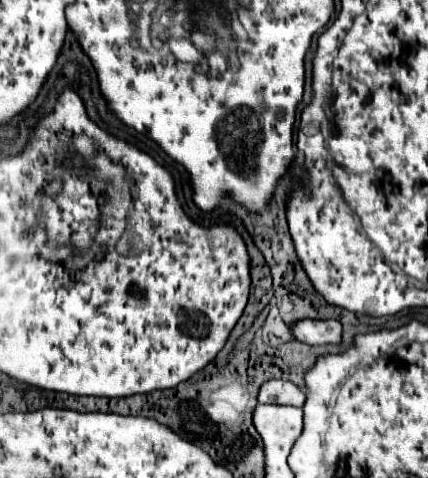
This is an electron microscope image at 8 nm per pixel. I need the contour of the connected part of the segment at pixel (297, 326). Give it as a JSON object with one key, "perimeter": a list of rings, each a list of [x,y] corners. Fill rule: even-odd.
{"perimeter":[[[303,318],[291,324],[291,332],[299,342],[305,344],[339,344],[341,342],[341,324],[337,320],[311,320]]]}

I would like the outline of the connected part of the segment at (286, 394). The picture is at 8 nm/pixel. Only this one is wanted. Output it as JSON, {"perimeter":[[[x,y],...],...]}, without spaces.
{"perimeter":[[[267,380],[257,394],[261,404],[289,404],[289,406],[303,406],[305,394],[293,384],[285,380]]]}

